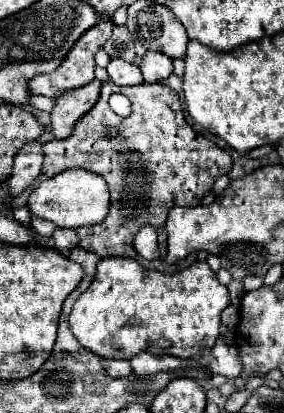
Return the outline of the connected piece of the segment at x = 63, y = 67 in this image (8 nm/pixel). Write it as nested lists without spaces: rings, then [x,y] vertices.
[[[98,21],[74,43],[74,47],[56,71],[32,77],[28,81],[28,89],[44,97],[58,97],[64,89],[74,89],[90,83],[94,79],[96,67],[94,55],[110,37],[112,27],[114,25],[110,21]]]

